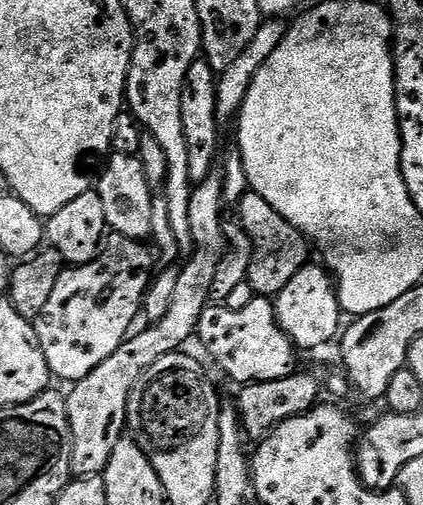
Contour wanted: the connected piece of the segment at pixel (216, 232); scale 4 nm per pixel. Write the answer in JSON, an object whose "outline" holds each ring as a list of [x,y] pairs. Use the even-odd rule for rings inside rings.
{"outline":[[[209,172],[202,181],[194,184],[193,194],[187,207],[187,219],[191,219],[193,244],[191,252],[188,254],[188,256],[190,255],[189,262],[182,267],[177,281],[172,282],[174,294],[171,296],[171,305],[167,315],[161,321],[150,324],[142,333],[134,332],[126,337],[125,342],[114,353],[107,355],[107,359],[103,359],[103,363],[99,363],[99,367],[95,367],[95,371],[91,371],[91,375],[87,375],[82,381],[76,382],[70,388],[73,390],[68,390],[67,415],[69,416],[71,439],[73,440],[73,473],[77,477],[96,477],[104,474],[107,463],[111,459],[111,451],[115,451],[115,443],[119,443],[119,439],[126,432],[129,419],[129,400],[135,383],[139,383],[141,376],[155,363],[159,363],[159,359],[163,359],[163,355],[171,355],[184,350],[186,348],[185,344],[189,340],[191,342],[194,340],[199,319],[203,315],[203,311],[208,309],[211,304],[209,296],[215,293],[215,275],[221,267],[221,258],[227,252],[225,229],[221,226],[223,195],[224,179],[220,172]]]}

